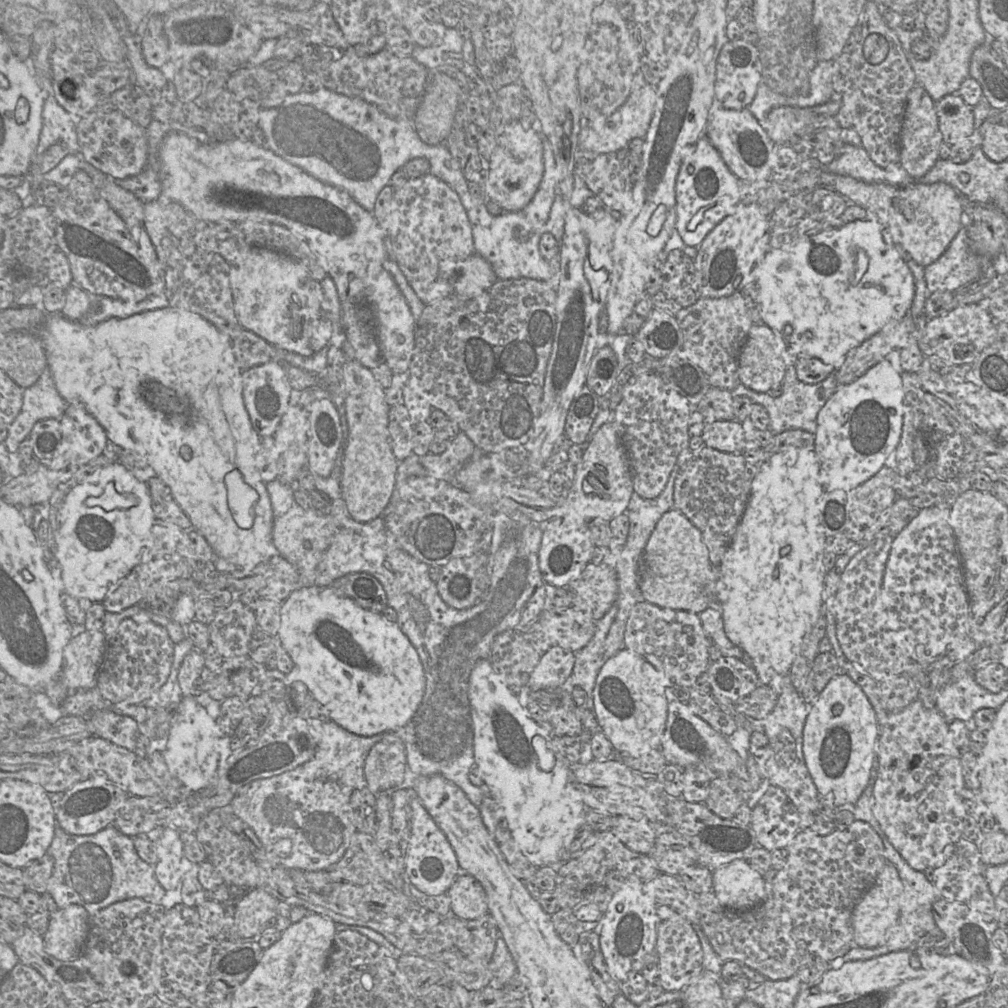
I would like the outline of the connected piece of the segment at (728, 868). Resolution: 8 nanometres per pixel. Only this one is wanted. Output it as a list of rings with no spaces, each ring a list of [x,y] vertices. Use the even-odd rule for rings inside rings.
[[[737,859],[712,872],[713,892],[722,905],[736,911],[745,911],[761,904],[766,898],[764,877],[755,871],[748,860]]]

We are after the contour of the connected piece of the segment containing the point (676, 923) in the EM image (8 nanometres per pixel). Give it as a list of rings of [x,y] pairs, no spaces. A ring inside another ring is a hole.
[[[666,905],[657,910],[657,954],[659,980],[664,991],[682,991],[703,973],[703,952],[694,926],[679,913]]]

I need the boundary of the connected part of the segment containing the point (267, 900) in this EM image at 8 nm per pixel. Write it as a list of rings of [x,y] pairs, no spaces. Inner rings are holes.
[[[253,888],[245,891],[236,901],[233,920],[240,936],[245,940],[258,941],[262,925],[271,916],[276,916],[279,900],[261,888]]]

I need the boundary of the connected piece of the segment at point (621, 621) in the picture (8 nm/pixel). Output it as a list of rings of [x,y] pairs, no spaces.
[[[689,447],[684,448],[681,451],[677,462],[669,476],[667,484],[658,497],[654,499],[644,499],[640,497],[636,492],[634,492],[631,496],[628,507],[626,509],[626,515],[629,518],[628,536],[624,546],[621,548],[618,554],[616,554],[613,560],[613,567],[615,569],[618,580],[618,595],[616,599],[617,613],[605,639],[605,659],[609,659],[619,650],[624,648],[624,633],[630,611],[637,602],[643,600],[639,590],[639,569],[644,549],[659,519],[665,512],[674,508],[675,480],[681,466],[690,458],[690,456],[691,449]]]

